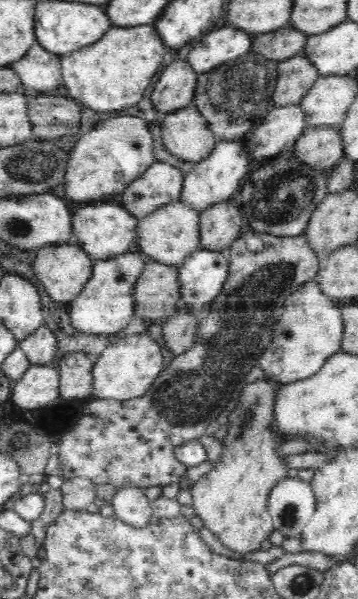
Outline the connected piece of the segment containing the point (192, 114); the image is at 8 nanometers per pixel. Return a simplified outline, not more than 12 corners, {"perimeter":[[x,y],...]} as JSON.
{"perimeter":[[194,105],[160,116],[164,147],[184,161],[217,144]]}

